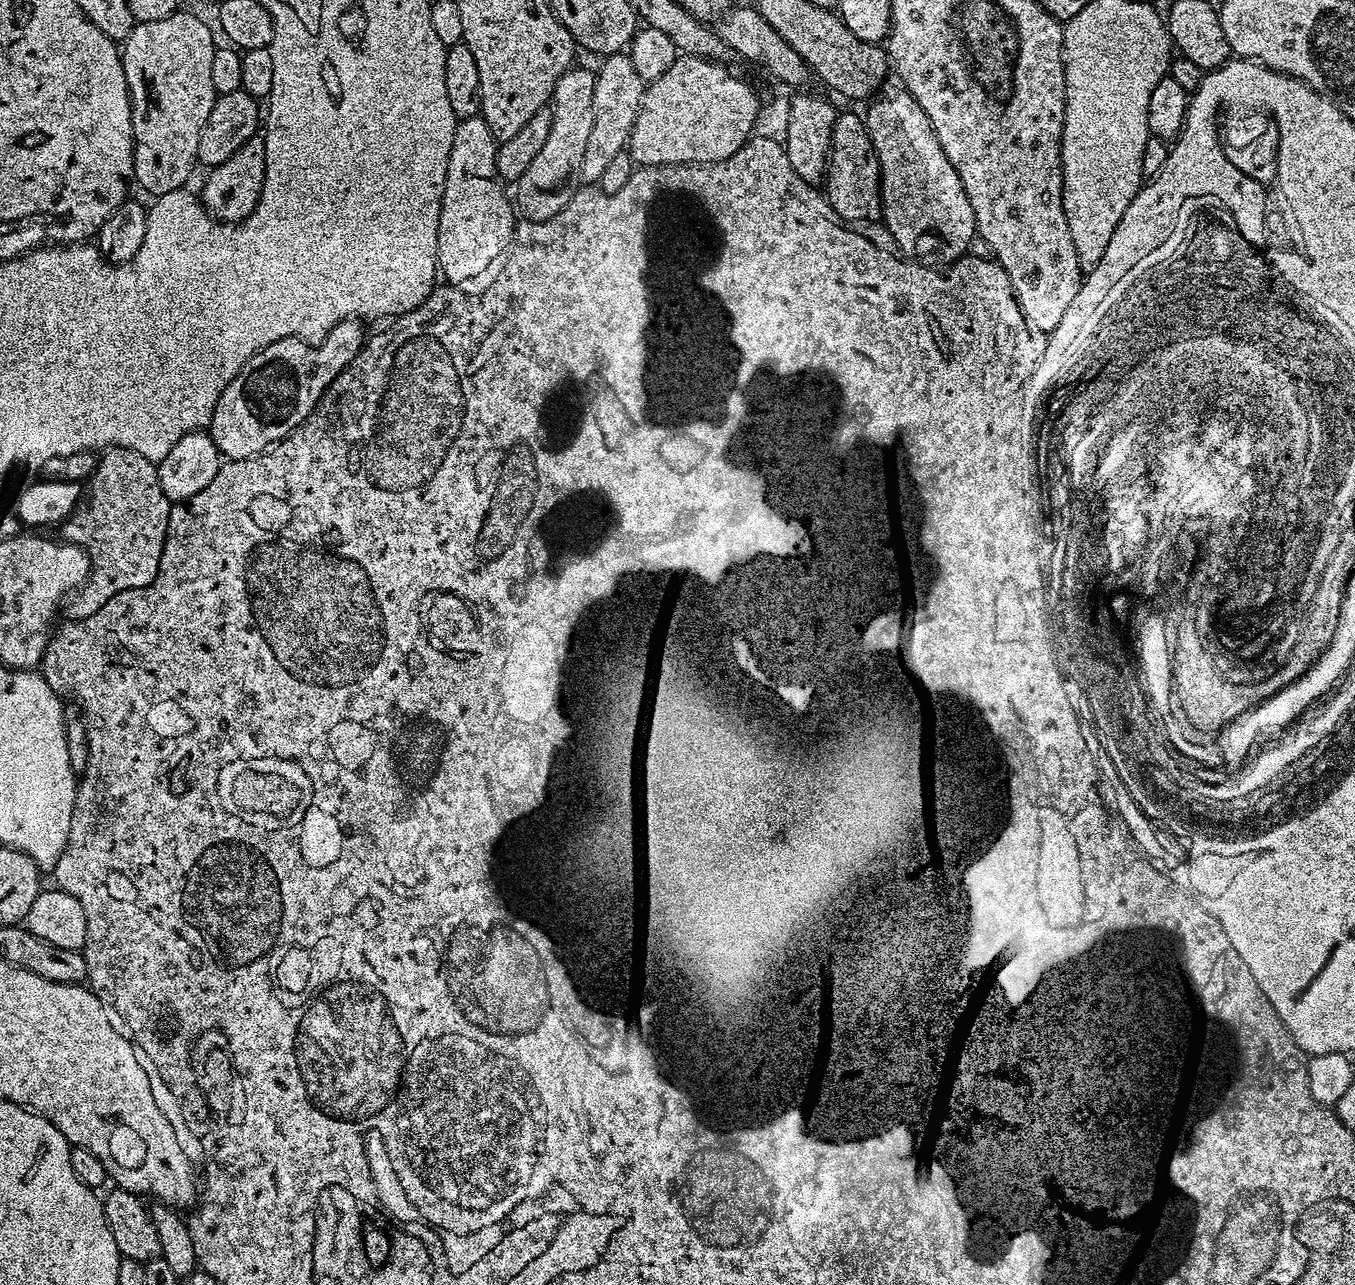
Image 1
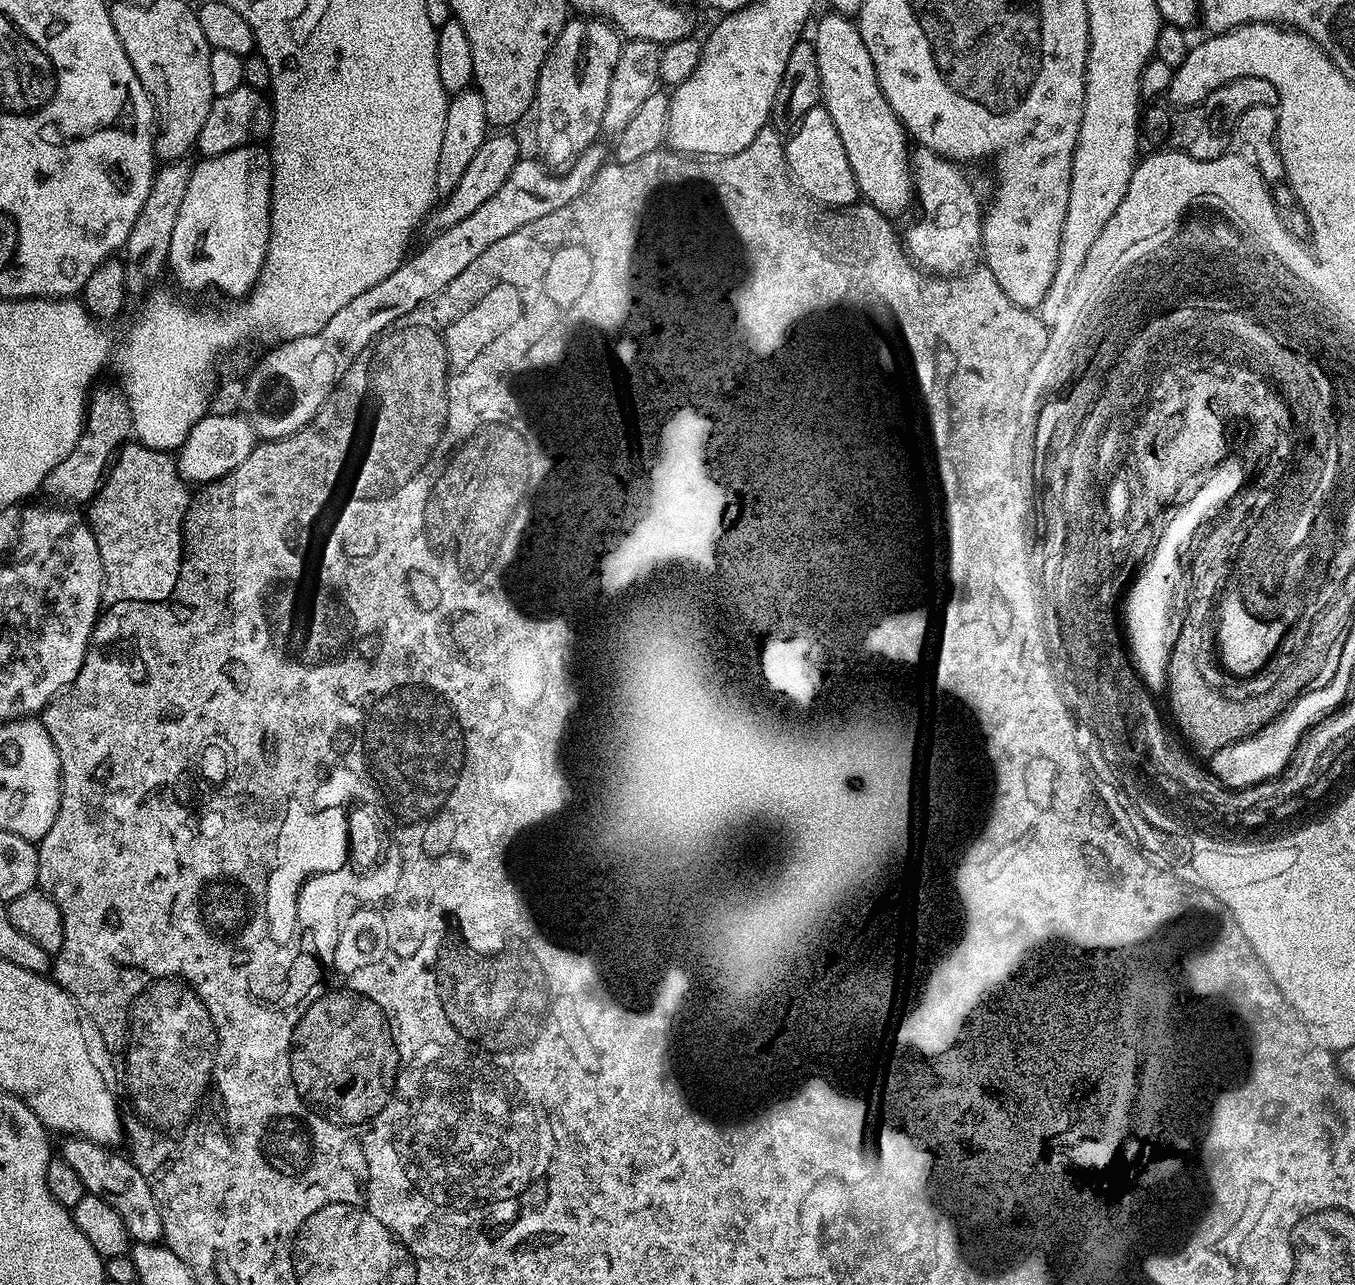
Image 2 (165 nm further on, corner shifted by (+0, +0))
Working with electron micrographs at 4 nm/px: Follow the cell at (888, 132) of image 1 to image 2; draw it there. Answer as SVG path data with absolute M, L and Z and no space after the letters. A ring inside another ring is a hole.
M839 14L831 15L815 21L814 45L822 106L830 118L834 118L838 138L842 138L842 146L846 146L846 158L859 195L864 195L861 197L886 217L893 218L914 200L910 137L878 86L878 74L874 74L874 62L870 62L870 50L866 50L866 42L862 42L857 21Z

